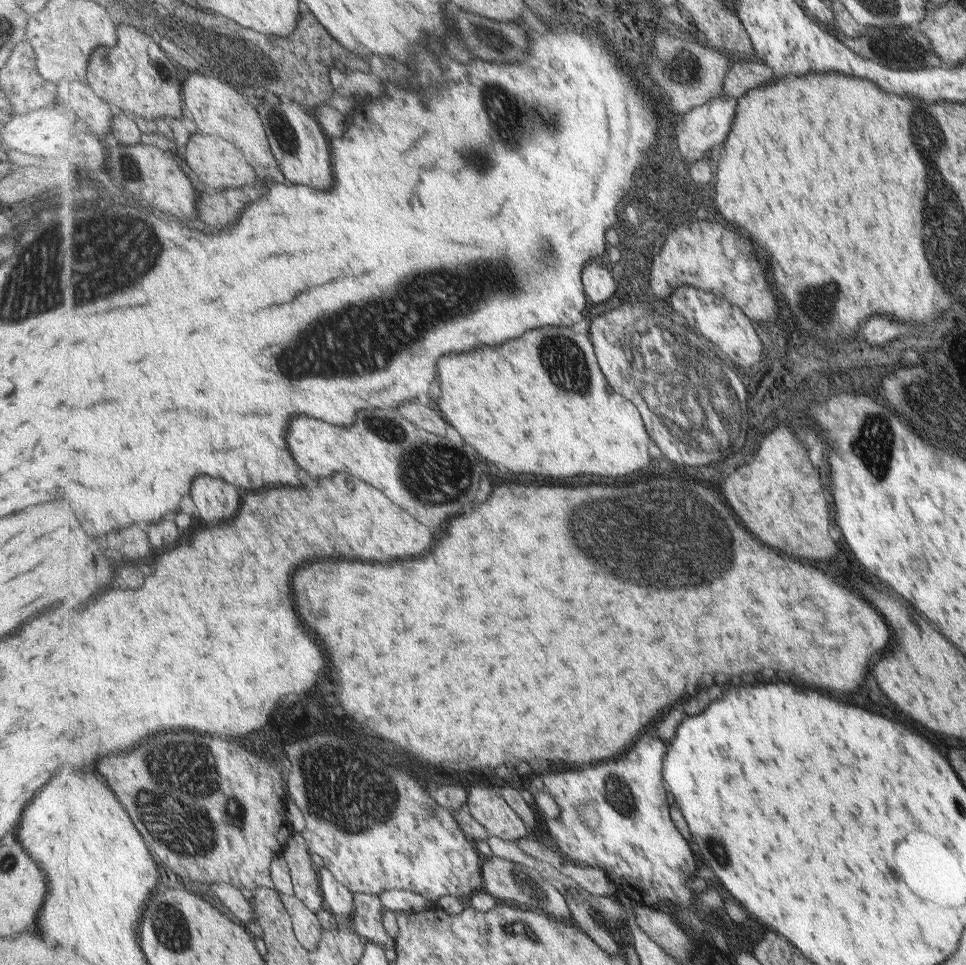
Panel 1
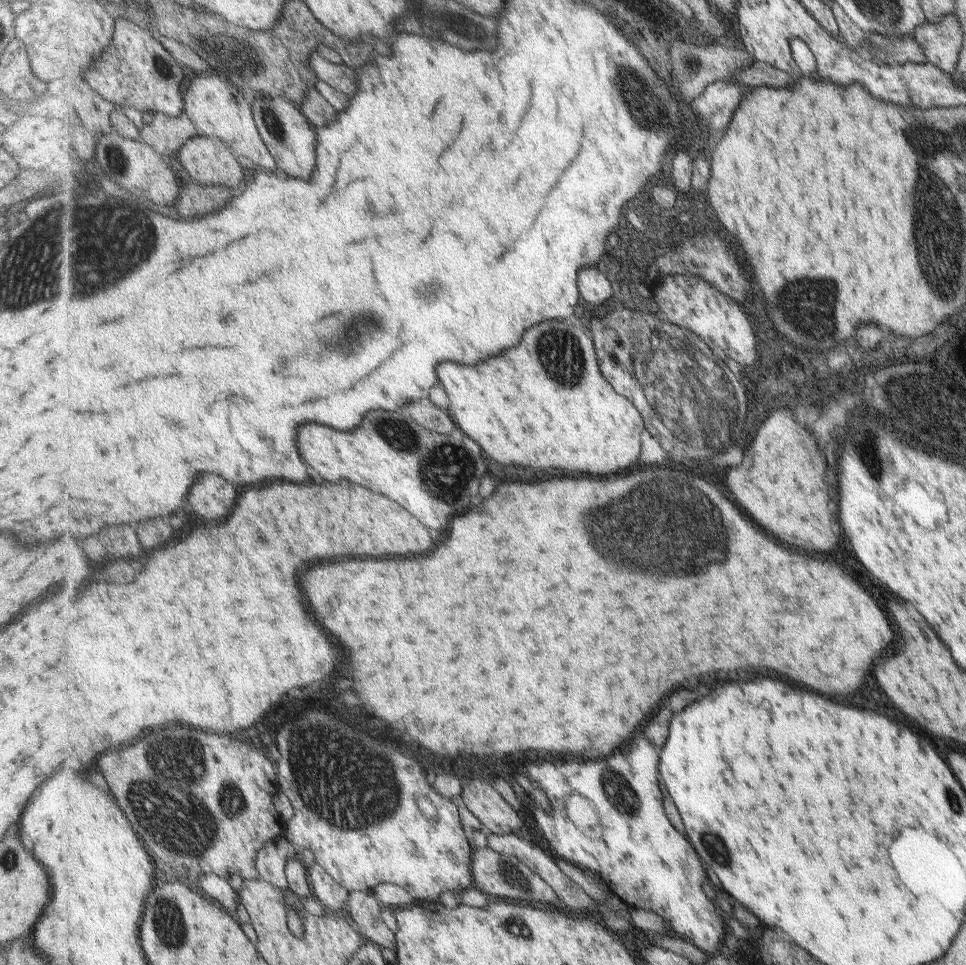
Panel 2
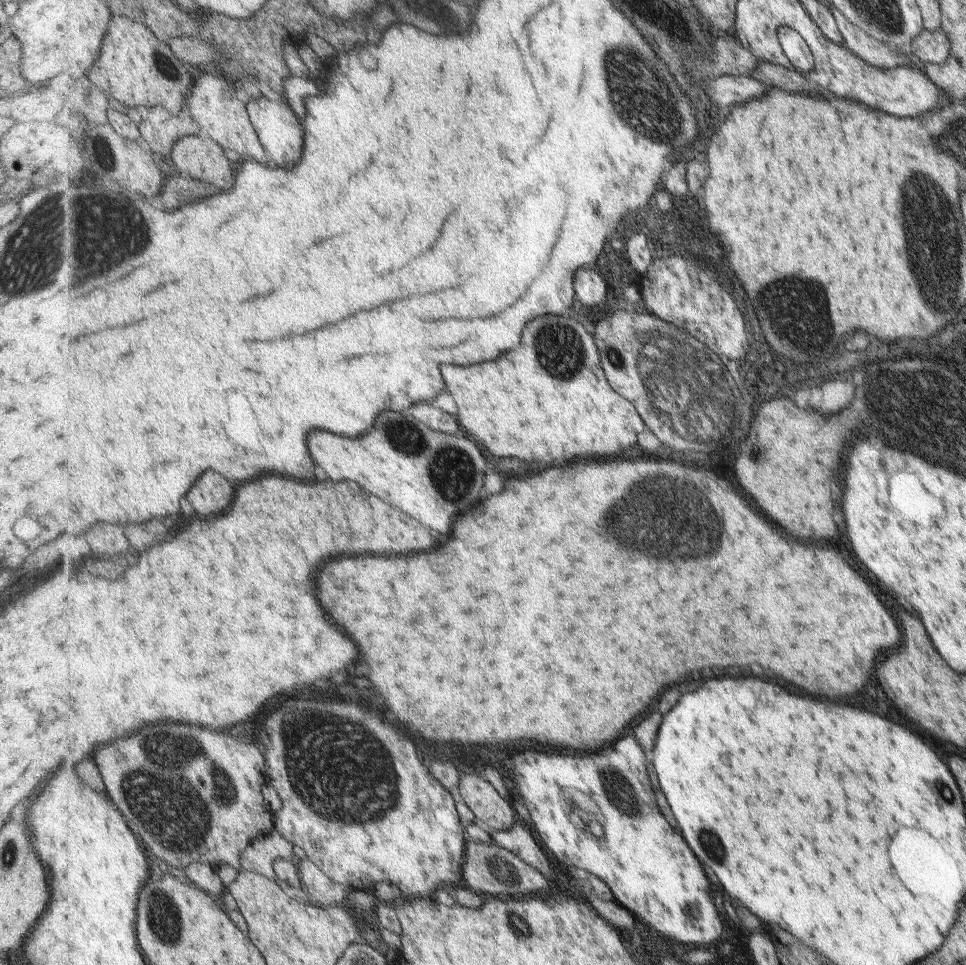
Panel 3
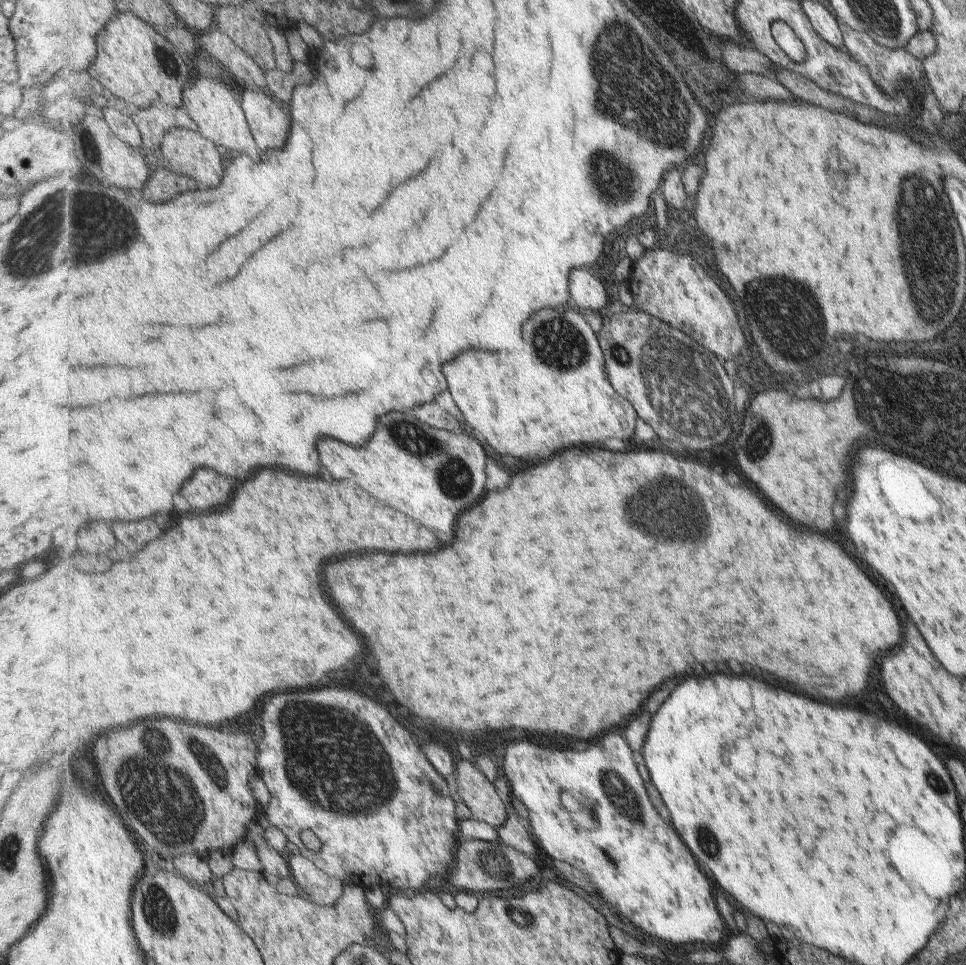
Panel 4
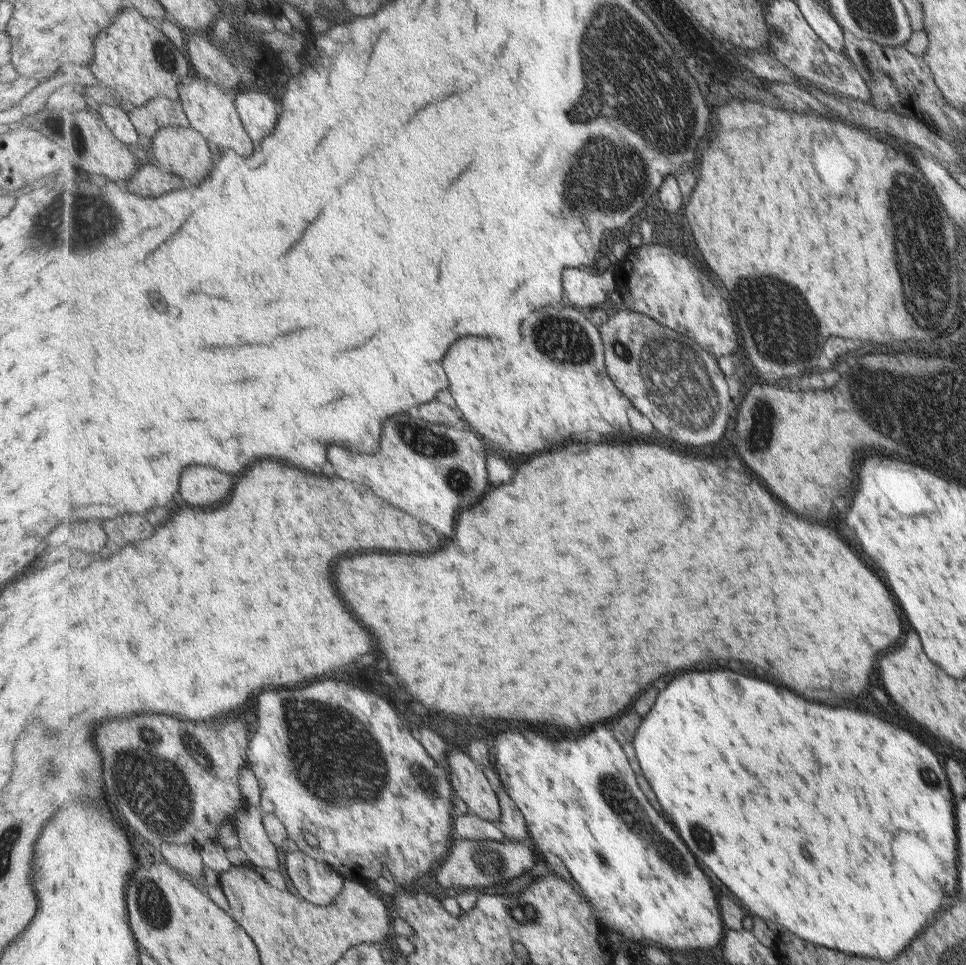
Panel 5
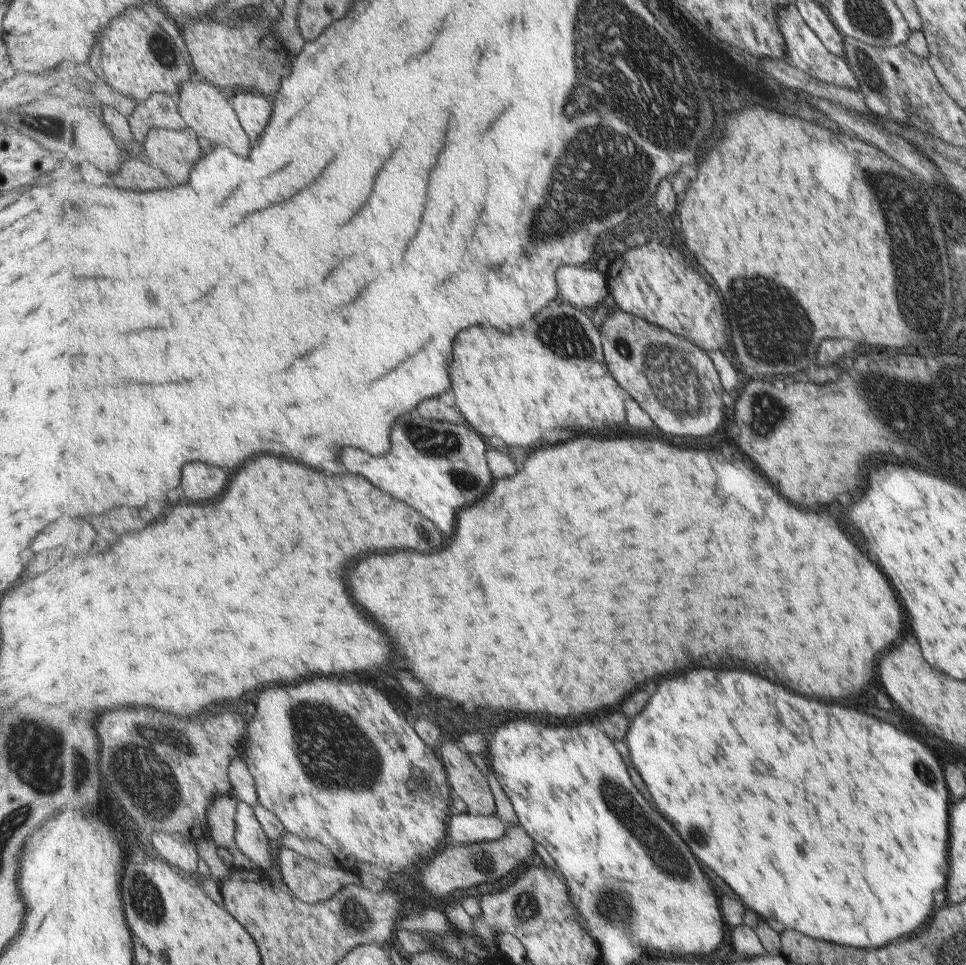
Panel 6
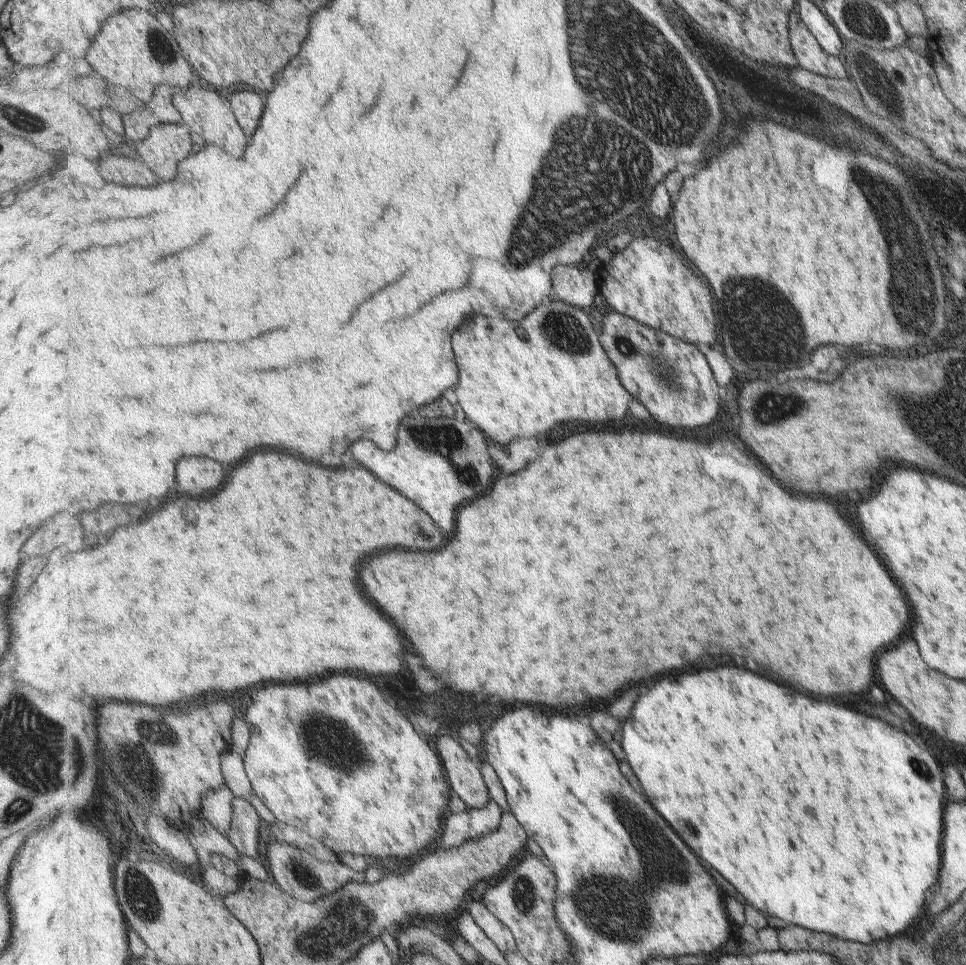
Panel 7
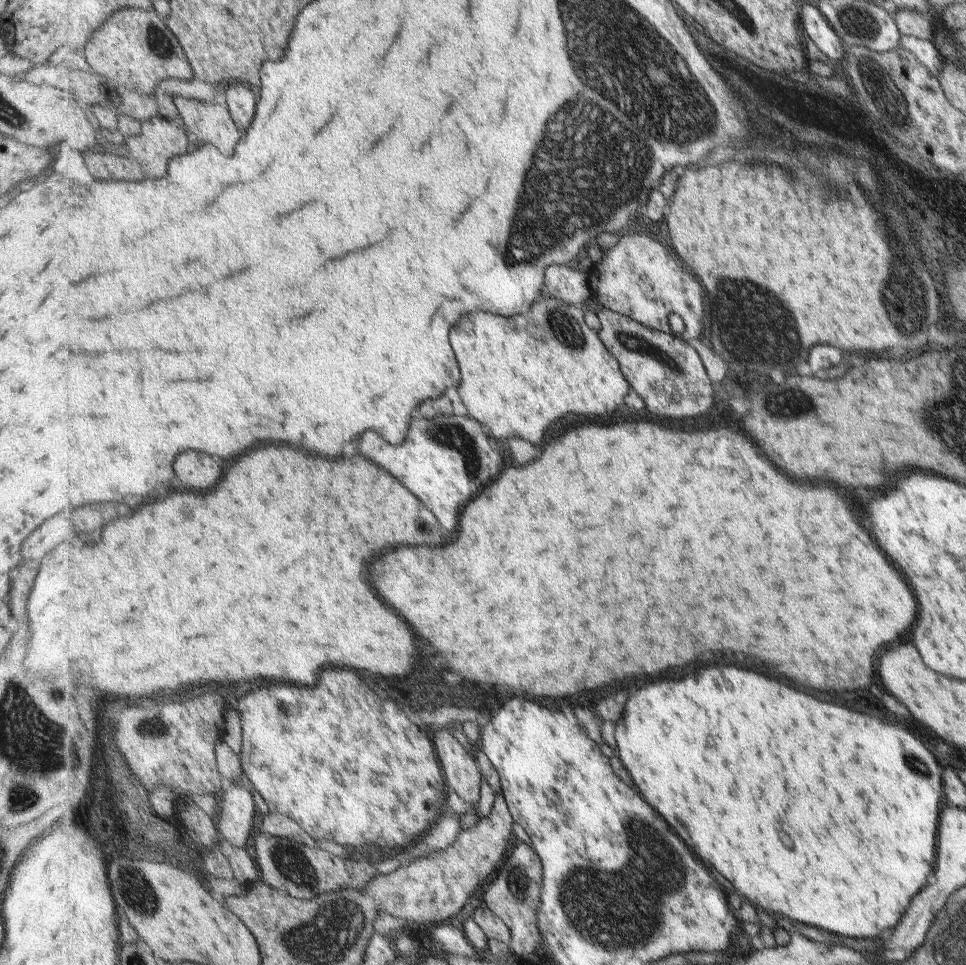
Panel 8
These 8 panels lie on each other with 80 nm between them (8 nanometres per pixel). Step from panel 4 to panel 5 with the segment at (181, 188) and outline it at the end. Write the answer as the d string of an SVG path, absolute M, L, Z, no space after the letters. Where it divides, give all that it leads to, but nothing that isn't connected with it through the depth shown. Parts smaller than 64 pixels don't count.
M149 161L147 165L140 166L135 178L129 182L129 190L139 196L163 196L173 190L183 188L183 180L179 176L171 174L171 180L165 178L165 170L154 161Z

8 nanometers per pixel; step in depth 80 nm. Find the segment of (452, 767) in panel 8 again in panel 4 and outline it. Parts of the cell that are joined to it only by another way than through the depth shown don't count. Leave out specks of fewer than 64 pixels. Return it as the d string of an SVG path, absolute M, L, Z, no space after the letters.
M461 759L457 762L456 771L457 792L473 811L475 818L493 828L502 827L507 822L509 812L489 778L471 759Z

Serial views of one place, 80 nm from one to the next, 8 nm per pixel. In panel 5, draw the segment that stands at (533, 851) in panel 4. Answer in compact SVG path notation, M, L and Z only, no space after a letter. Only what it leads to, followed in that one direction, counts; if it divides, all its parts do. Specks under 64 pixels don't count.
M505 788L499 791L498 797L502 804L502 819L498 827L505 833L509 841L525 843L530 836L525 815Z

